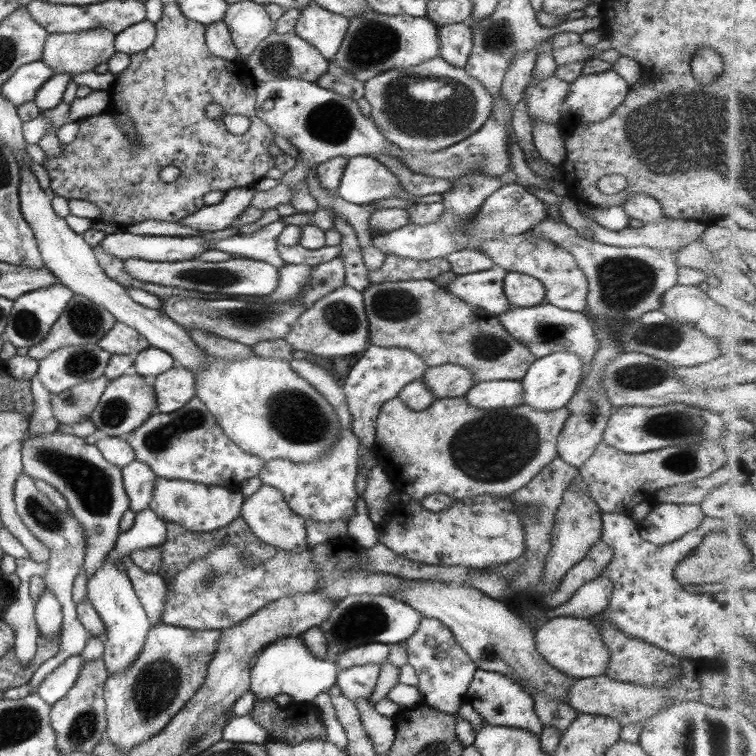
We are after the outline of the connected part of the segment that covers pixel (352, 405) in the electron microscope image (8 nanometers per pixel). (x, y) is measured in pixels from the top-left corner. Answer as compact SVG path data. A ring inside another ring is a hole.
M371 345L366 347L363 356L351 366L341 388L348 412L353 417L350 423L351 432L359 440L360 452L374 448L376 419L382 404L397 397L399 390L411 381L420 378L425 369L427 366L423 360L409 350Z

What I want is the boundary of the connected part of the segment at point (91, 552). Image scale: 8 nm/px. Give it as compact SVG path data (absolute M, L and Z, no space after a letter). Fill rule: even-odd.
M58 430L33 435L25 432L21 439L21 464L23 474L30 476L35 482L41 480L50 484L66 500L68 510L81 526L82 538L85 540L85 545L82 547L83 571L85 571L85 577L89 579L93 571L101 565L101 561L113 549L113 544L120 533L119 521L129 506L129 498L127 498L122 484L121 469L103 459L94 444L87 444L81 437L60 433Z

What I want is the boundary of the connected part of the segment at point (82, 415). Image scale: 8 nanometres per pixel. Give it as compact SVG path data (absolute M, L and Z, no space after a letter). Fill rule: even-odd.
M105 375L50 396L50 410L57 423L73 425L89 419L108 380Z

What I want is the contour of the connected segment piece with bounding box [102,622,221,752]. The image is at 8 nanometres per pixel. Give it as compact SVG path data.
M162 622L151 625L137 659L123 671L108 674L102 692L106 718L104 734L120 752L159 733L201 687L220 632L179 628Z

